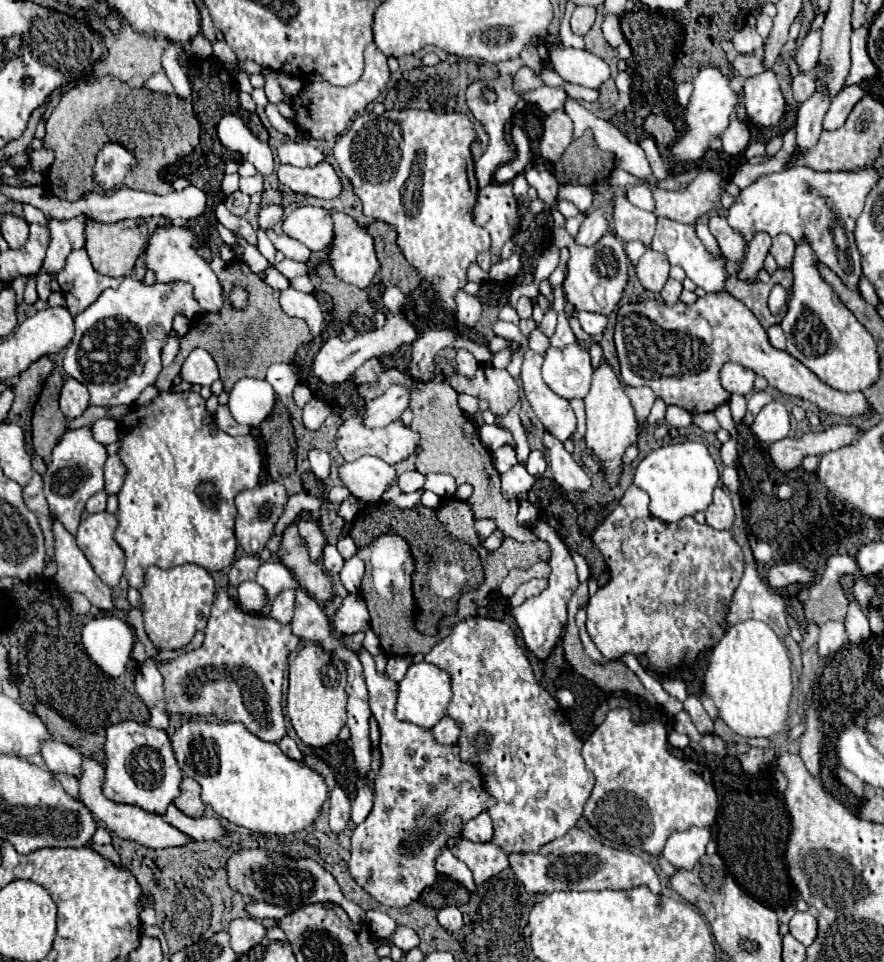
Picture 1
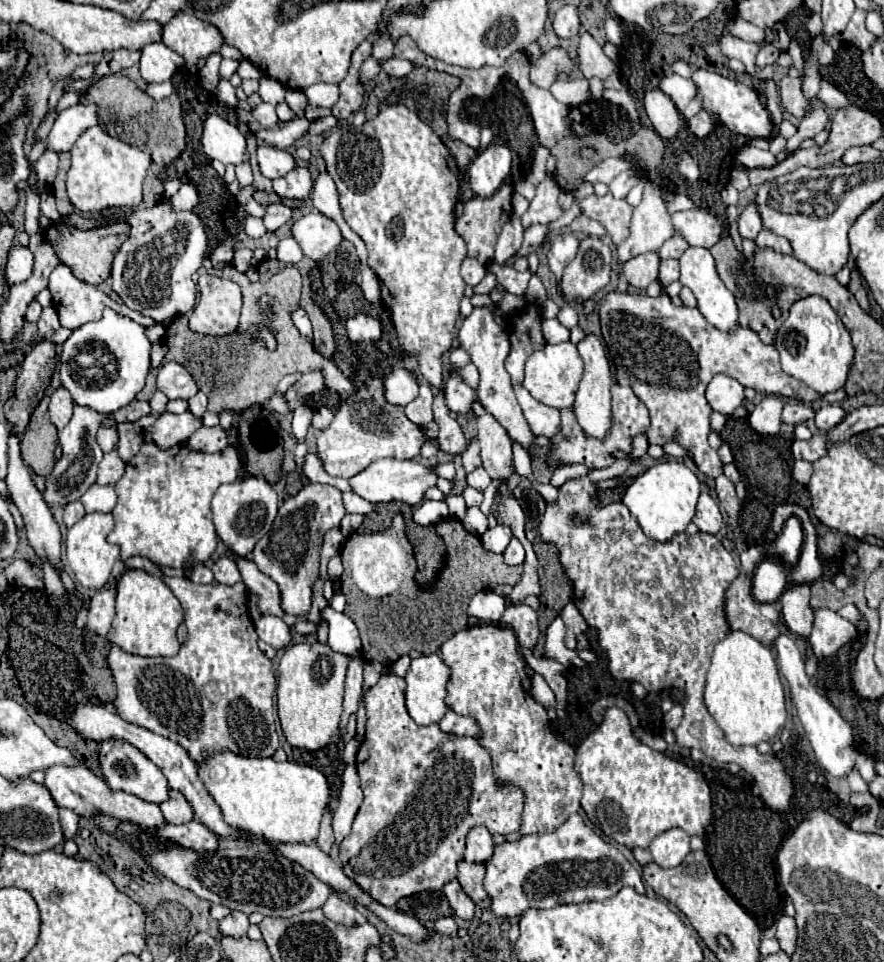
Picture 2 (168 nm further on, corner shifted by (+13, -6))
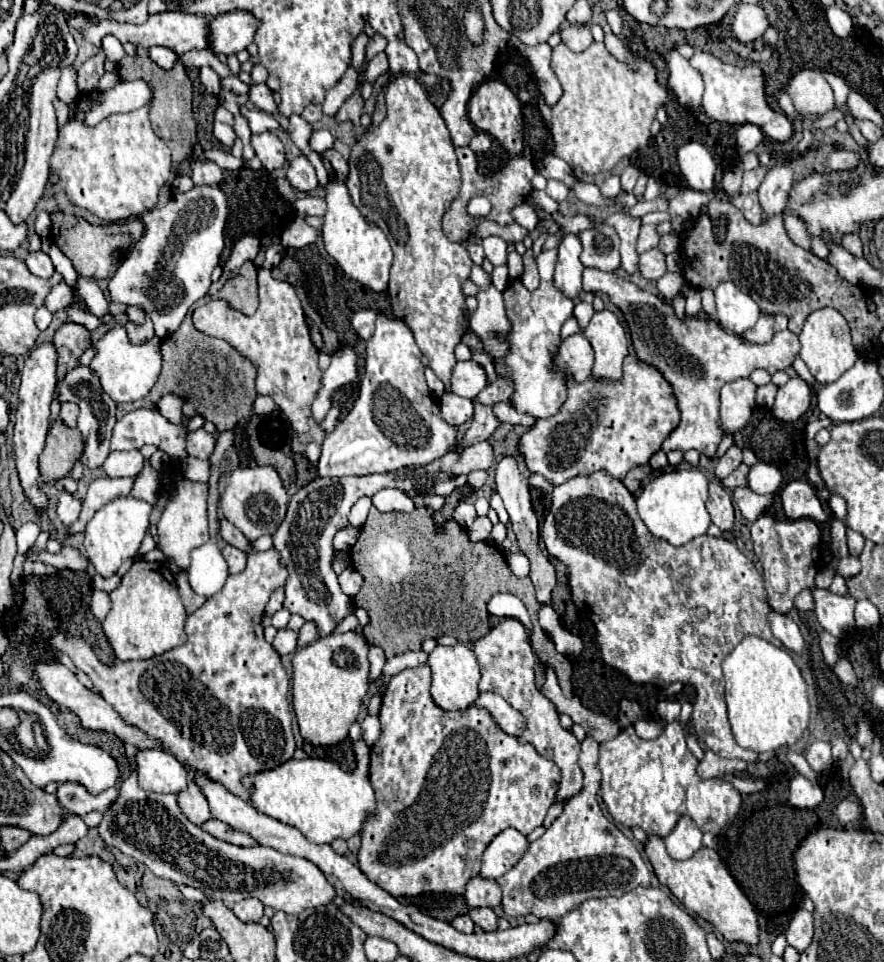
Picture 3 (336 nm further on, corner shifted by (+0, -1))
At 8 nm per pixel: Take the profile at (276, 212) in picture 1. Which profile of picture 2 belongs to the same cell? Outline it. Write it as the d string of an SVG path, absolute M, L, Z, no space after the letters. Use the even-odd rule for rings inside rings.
M282 202L268 206L268 214L264 216L264 224L266 224L268 232L278 230L282 224L286 224L286 222L292 218L292 214L294 214L294 210L288 208L288 206L282 204Z

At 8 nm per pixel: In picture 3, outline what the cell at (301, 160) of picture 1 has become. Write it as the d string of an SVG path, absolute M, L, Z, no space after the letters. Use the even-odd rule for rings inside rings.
M267 131L267 133L261 133L261 135L253 135L251 143L253 143L257 157L263 163L263 169L273 171L273 169L279 169L287 163L285 147L281 145L281 141L275 133Z

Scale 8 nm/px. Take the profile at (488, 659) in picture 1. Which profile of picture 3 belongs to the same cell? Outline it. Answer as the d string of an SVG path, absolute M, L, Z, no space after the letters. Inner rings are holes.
M503 619L487 635L473 641L473 653L481 667L479 693L485 693L485 691L499 693L513 709L519 709L519 713L523 713L525 717L525 727L523 727L523 733L517 737L517 741L531 743L537 749L537 753L543 753L547 759L559 765L561 783L559 783L555 801L563 803L569 797L577 795L583 789L583 773L577 763L577 757L581 752L580 742L571 731L561 727L555 705L535 687L533 665L537 663L537 657L531 649L527 629L517 619Z

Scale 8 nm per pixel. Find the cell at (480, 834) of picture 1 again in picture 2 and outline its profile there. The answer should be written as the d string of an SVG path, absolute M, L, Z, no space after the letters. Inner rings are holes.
M478 826L474 828L468 838L466 838L466 862L474 862L474 864L486 864L494 854L494 840L492 834L484 828Z

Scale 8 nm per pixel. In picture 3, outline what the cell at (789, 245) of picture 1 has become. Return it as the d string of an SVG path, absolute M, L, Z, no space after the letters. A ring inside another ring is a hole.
M789 213L783 223L785 223L785 229L787 229L789 239L791 239L795 245L799 245L799 247L803 247L803 249L811 249L811 237L807 235L805 225L803 225L803 221L801 221L799 217L795 217L795 215Z

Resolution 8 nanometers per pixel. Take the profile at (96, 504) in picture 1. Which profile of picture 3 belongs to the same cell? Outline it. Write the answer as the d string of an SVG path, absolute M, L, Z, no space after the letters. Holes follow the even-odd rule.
M63 493L59 497L59 503L57 503L57 515L59 515L59 519L65 525L71 525L71 523L75 523L79 519L79 513L81 513L81 499L77 495Z

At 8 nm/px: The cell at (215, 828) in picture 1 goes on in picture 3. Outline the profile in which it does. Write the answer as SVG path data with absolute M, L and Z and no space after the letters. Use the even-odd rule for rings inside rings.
M65 781L65 783L59 783L59 789L55 795L65 811L83 817L89 811L105 813L111 807L111 801L115 801L115 797L119 797L119 789L117 787L107 789L107 793L99 793L99 797L95 797L93 793L87 793L87 789L83 789L83 785Z

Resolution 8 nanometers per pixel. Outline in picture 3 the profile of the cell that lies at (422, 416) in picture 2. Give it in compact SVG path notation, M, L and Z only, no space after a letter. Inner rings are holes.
M427 367L425 369L425 377L427 377L427 385L429 385L429 389L431 389L431 393L435 395L435 397L441 397L443 393L445 393L445 389L441 389L441 381L433 375L433 371Z

